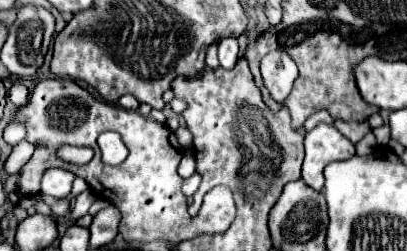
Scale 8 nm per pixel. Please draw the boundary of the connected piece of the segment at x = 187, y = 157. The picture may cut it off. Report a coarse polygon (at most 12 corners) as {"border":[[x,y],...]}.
{"border":[[185,153],[178,166],[182,178],[196,171],[192,153]]}

